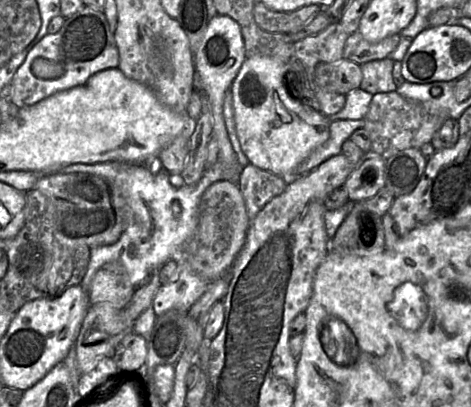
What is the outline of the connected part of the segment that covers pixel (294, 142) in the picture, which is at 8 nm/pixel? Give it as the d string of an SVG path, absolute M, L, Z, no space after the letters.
M267 56L247 57L232 81L229 91L232 96L237 136L249 163L282 177L287 185L299 178L295 174L296 168L312 151L328 140L331 122L319 112L317 100L310 89L302 63L296 59L292 61L292 66L285 66Z

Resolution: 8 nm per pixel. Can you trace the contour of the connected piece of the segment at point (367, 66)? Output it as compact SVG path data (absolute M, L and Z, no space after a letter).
M390 58L374 60L361 65L362 81L360 89L371 94L396 91L392 77L393 61Z

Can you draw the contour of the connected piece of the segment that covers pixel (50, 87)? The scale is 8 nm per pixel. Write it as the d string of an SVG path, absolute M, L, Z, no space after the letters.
M85 6L65 18L58 32L45 35L28 52L10 83L9 100L17 108L32 106L56 92L84 84L97 72L117 68L118 64L114 32L104 13Z

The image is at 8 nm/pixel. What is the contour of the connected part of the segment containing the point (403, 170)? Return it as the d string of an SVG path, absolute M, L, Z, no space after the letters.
M409 148L399 151L386 160L385 166L385 187L390 189L395 197L409 194L419 183L427 160L418 148Z

